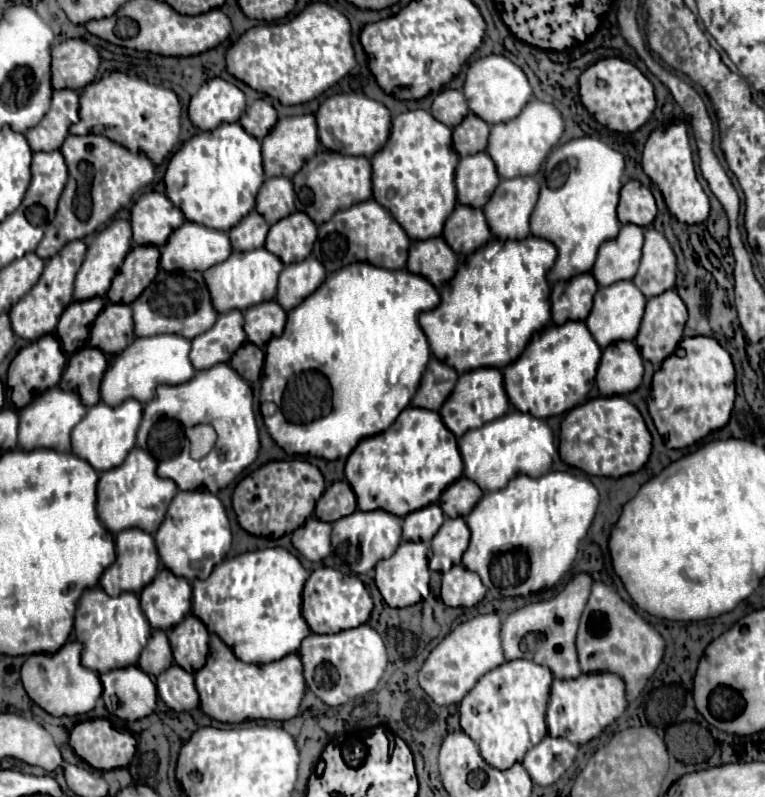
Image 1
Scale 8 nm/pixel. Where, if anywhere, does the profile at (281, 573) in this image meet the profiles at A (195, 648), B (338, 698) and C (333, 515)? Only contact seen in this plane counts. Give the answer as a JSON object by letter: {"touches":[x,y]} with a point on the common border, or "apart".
{"A":{"touches":[202,621]},"B":{"touches":[301,641]},"C":"apart"}

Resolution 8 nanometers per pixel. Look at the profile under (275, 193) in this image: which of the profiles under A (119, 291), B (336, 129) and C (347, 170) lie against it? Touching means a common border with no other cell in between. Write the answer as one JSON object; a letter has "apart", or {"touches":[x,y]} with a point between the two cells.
{"A":"apart","B":"apart","C":{"touches":[294,192]}}

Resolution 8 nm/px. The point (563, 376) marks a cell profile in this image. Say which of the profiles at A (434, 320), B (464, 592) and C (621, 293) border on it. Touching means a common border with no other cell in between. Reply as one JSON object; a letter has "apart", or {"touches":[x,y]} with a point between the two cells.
{"A":{"touches":[526,346]},"B":"apart","C":{"touches":[592,336]}}

